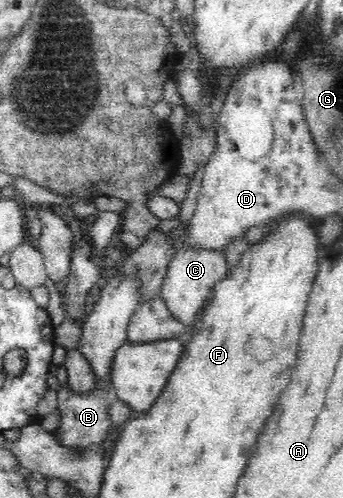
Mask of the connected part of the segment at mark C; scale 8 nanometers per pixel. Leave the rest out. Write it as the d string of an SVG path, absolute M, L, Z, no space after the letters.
M183 244L169 259L162 283L161 297L169 311L186 326L194 325L198 311L212 297L212 290L218 281L222 281L228 271L227 257L222 250L210 250Z

